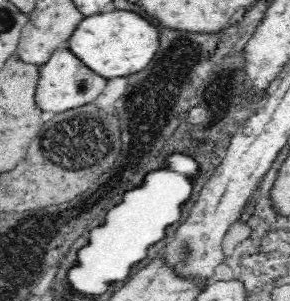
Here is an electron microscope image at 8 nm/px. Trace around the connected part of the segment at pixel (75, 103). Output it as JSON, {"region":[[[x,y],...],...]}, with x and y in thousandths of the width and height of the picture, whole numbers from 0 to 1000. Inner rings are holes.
{"region":[[[234,159],[193,166],[148,219],[134,216],[134,239],[141,259],[128,279],[121,339],[141,372],[176,379],[210,379],[328,339],[334,319],[355,306],[366,272],[352,252],[334,252],[331,239],[300,226]]]}

